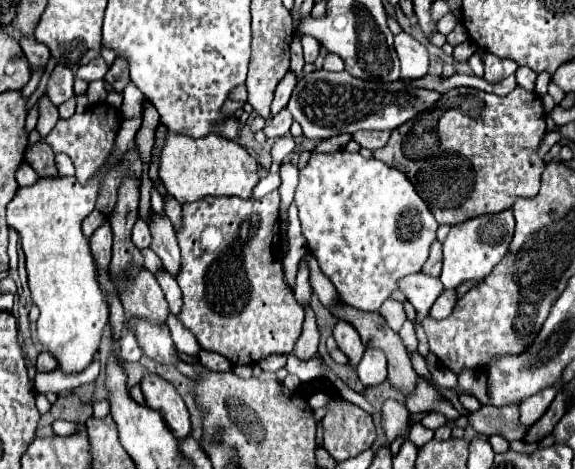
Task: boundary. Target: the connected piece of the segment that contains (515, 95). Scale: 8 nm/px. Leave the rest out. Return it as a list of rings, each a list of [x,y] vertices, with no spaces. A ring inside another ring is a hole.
[[[456,87],[456,89],[450,89],[450,91],[442,93],[442,97],[438,101],[440,103],[436,103],[436,107],[430,107],[430,111],[424,111],[424,115],[416,115],[416,119],[410,119],[408,123],[396,127],[396,131],[392,131],[388,143],[374,151],[376,159],[388,163],[390,167],[394,167],[402,173],[406,173],[406,177],[414,183],[418,195],[428,203],[434,219],[438,221],[438,225],[458,225],[460,221],[466,221],[466,219],[472,219],[472,217],[478,217],[478,215],[484,215],[484,213],[498,213],[498,211],[510,209],[518,197],[534,197],[538,193],[540,175],[546,167],[546,163],[536,155],[536,147],[538,147],[538,143],[542,141],[542,137],[546,133],[546,115],[544,115],[544,107],[542,107],[542,101],[540,101],[538,93],[526,93],[522,87],[516,87],[516,91],[512,91],[510,95],[500,97],[500,95],[478,91],[478,89],[472,89],[472,87]]]

